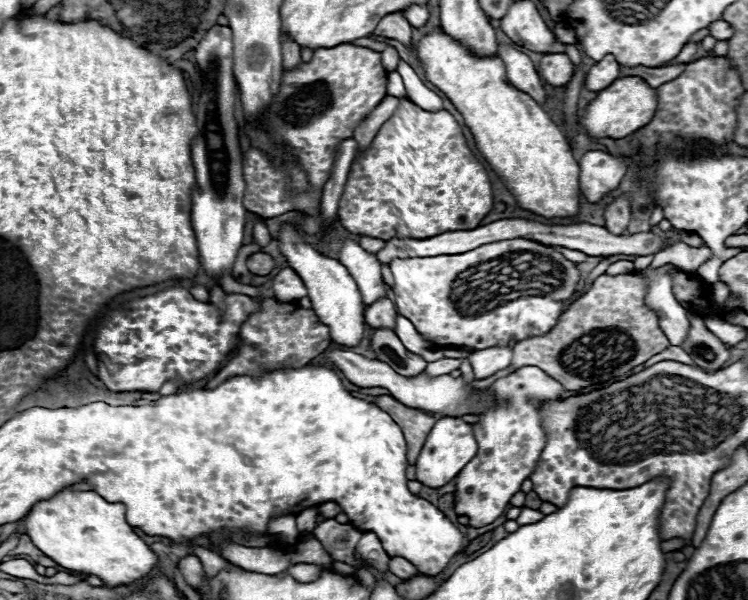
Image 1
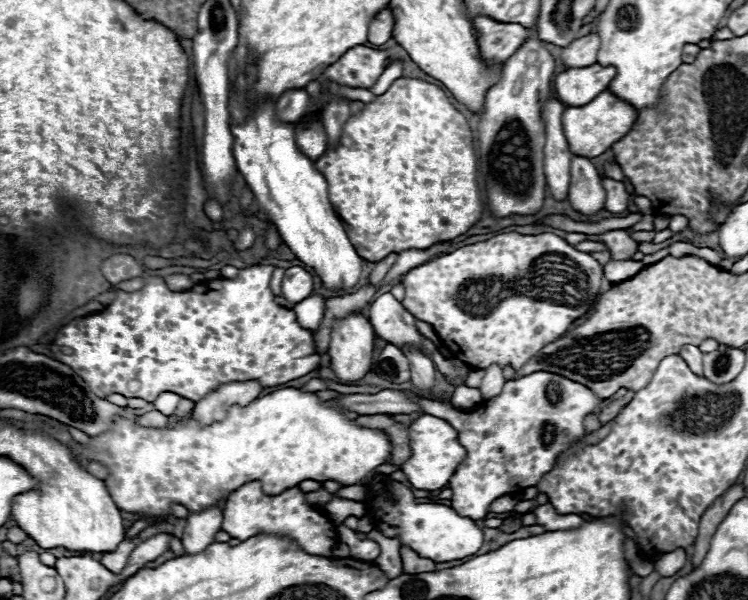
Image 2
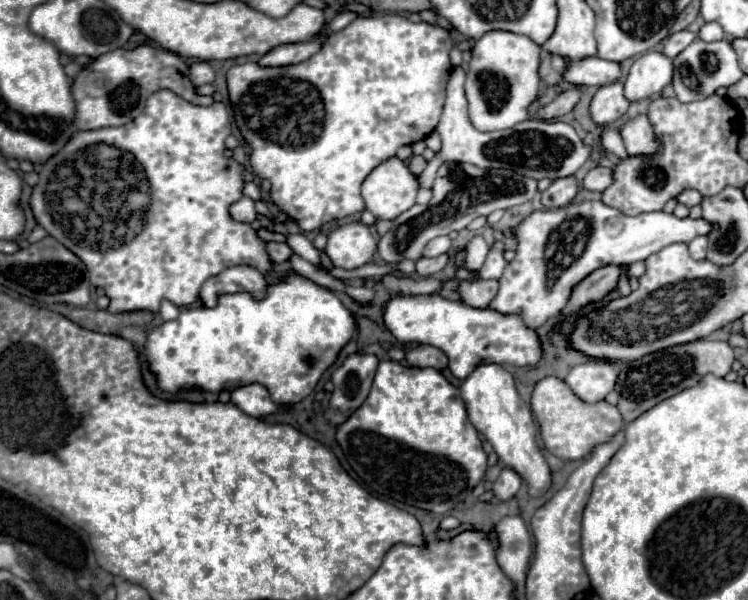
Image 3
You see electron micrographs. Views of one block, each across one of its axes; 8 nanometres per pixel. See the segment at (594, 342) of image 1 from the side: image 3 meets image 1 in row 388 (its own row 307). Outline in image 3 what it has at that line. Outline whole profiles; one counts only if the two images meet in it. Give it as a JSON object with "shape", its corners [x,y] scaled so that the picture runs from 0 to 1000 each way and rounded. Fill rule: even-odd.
{"shape":[[[805,443],[789,460],[783,460],[773,477],[767,477],[762,503],[754,513],[754,527],[762,527],[786,503],[802,503],[818,480],[824,480],[826,457],[829,457],[826,443]],[[612,467],[612,480],[610,480],[615,500],[634,513],[652,513],[663,483],[666,483],[663,467],[636,467],[636,470]]]}

